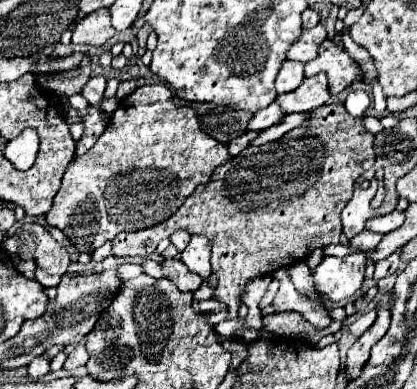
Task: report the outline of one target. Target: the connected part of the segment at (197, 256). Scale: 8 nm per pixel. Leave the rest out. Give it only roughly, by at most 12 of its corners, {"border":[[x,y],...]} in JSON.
{"border":[[192,235],[182,263],[206,279],[210,241]]}

